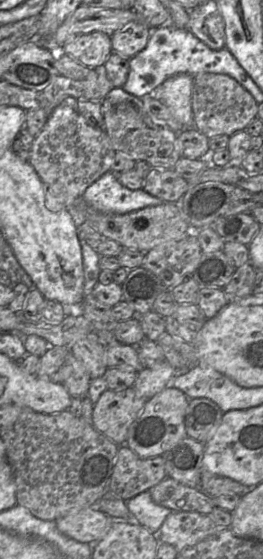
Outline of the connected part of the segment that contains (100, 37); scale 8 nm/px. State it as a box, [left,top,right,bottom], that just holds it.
[60,32,112,68]

